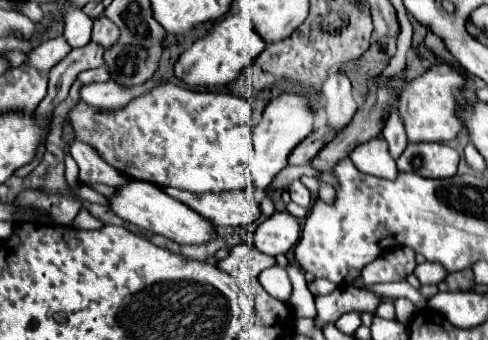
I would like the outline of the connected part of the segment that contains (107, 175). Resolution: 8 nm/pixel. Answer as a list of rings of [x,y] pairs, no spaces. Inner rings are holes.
[[[74,142],[70,148],[70,154],[80,168],[82,184],[106,184],[106,186],[118,188],[124,182],[132,180],[126,174],[118,172],[114,166],[110,166],[104,158],[100,160],[98,152],[92,146],[88,146],[86,142]]]

